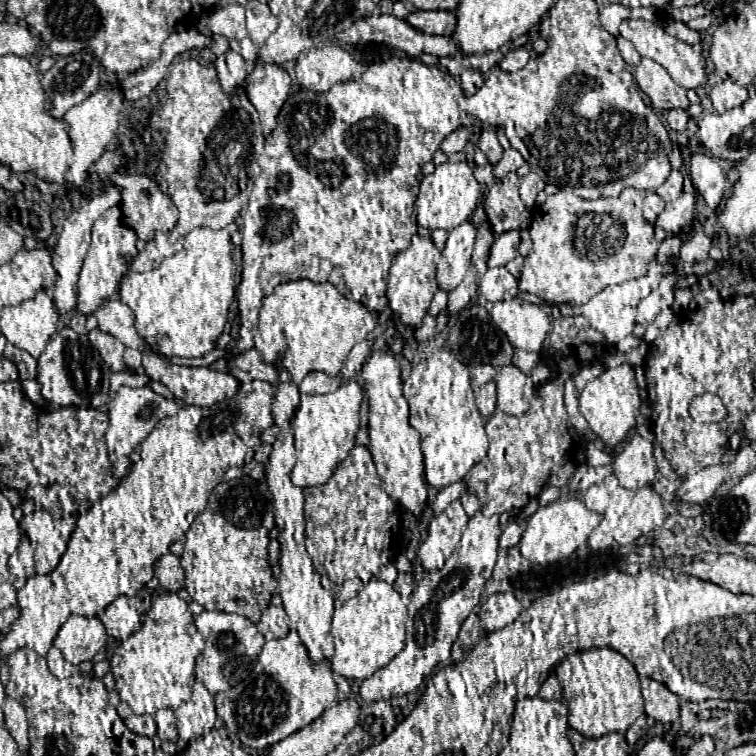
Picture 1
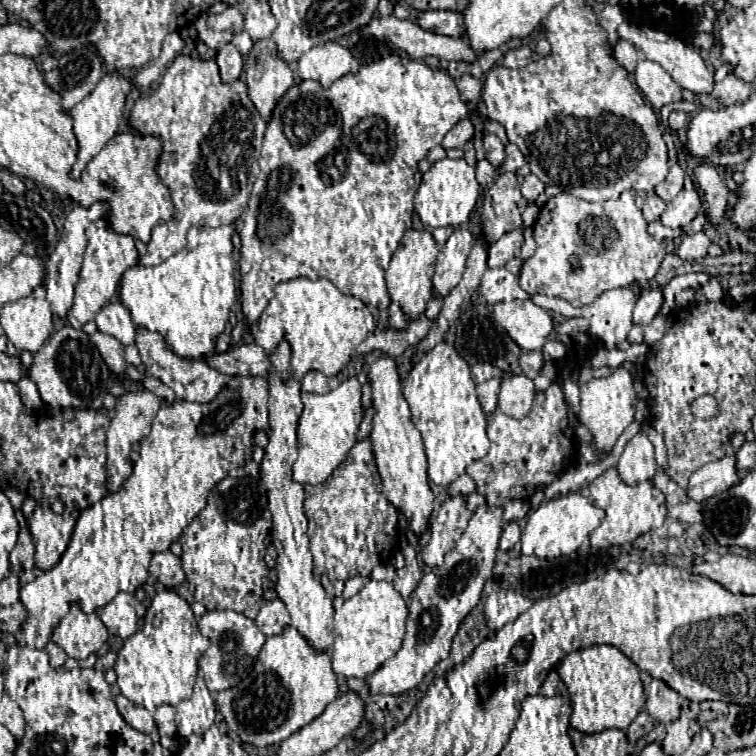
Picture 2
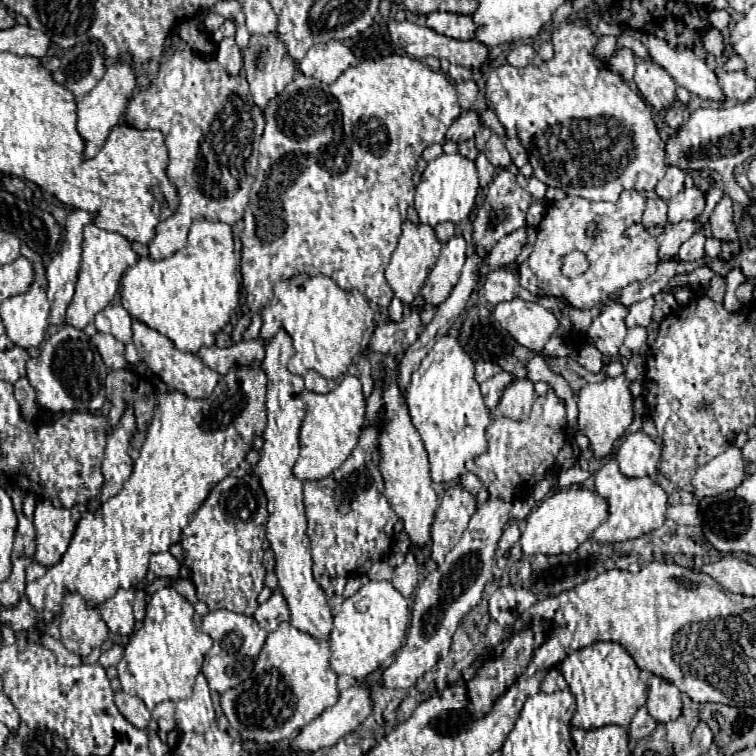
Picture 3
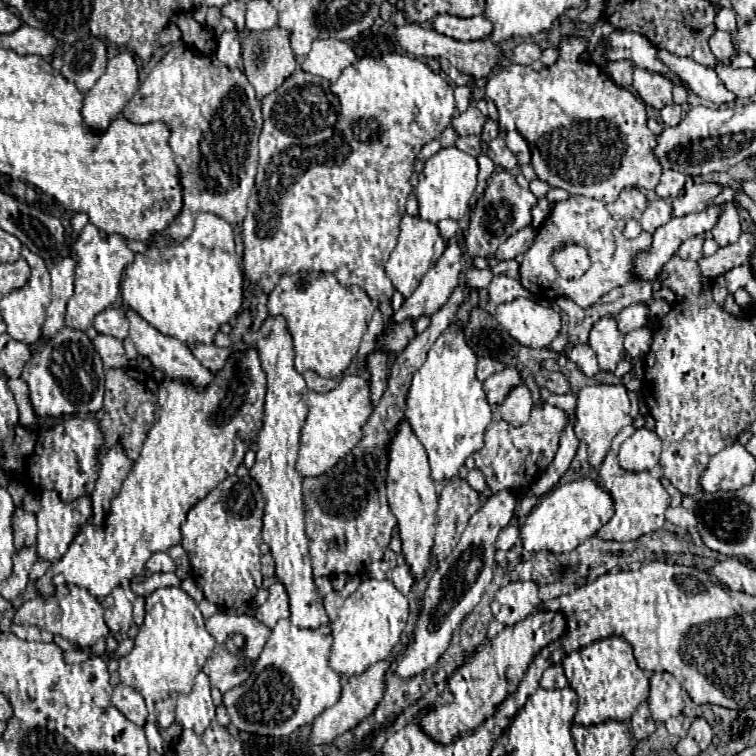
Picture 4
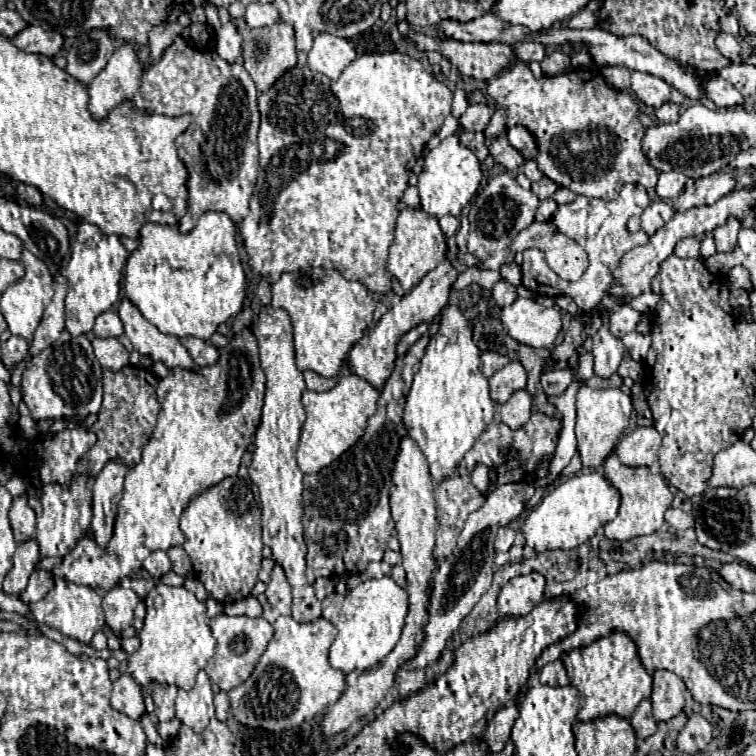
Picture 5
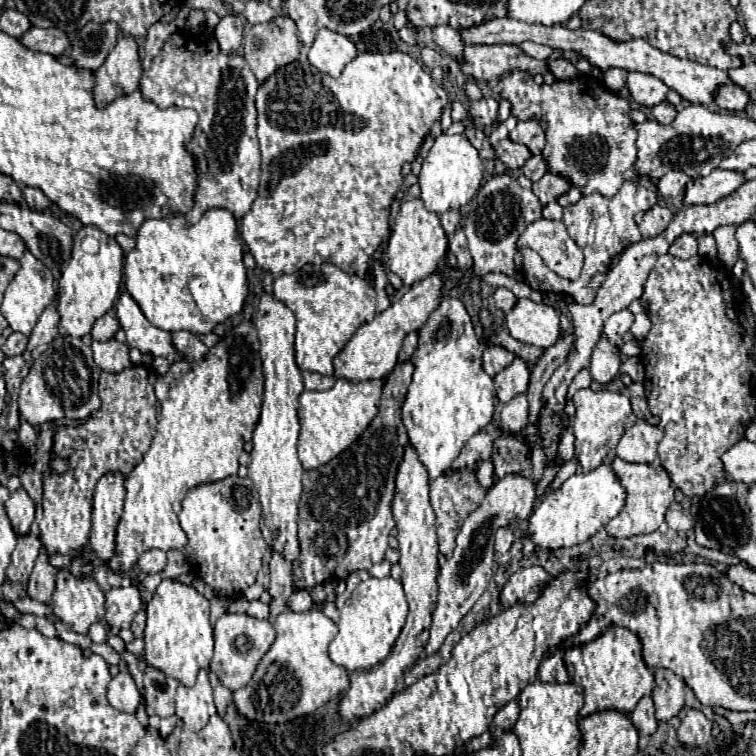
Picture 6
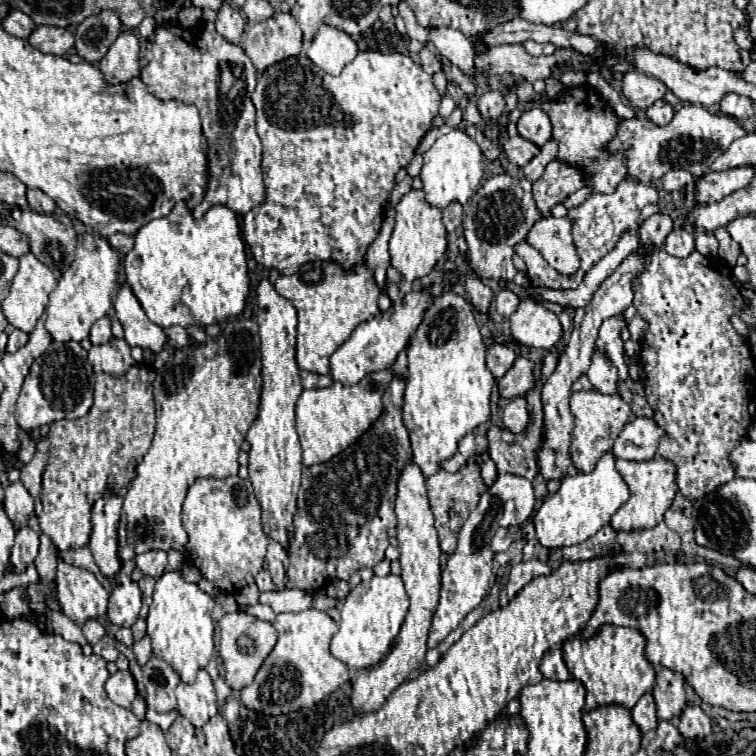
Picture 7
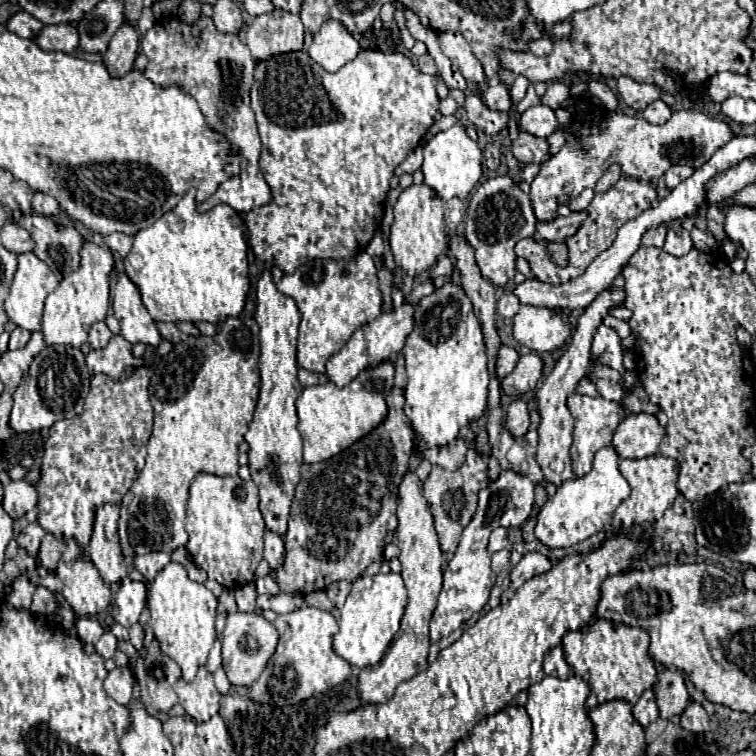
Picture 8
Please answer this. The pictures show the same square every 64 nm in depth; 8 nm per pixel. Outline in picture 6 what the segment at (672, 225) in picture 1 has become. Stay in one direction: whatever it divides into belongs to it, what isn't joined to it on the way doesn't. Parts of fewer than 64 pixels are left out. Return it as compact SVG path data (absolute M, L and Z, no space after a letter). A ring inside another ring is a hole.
M712 170L706 178L696 178L686 186L684 204L714 204L720 198L732 194L746 182L744 172L736 170Z

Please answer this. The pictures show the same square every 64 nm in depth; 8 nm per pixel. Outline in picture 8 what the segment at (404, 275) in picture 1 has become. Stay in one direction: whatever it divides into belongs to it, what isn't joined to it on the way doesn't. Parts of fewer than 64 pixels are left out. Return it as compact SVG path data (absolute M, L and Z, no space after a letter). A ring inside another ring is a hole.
M412 184L404 188L394 204L394 224L390 234L390 248L396 260L406 274L416 276L436 264L436 258L446 248L446 224L444 224L444 202L436 192L422 184Z

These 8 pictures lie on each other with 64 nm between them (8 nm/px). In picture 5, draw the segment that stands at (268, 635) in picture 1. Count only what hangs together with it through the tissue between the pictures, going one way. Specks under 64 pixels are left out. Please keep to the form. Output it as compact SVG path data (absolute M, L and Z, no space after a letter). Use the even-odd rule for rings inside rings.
M274 564L272 570L272 580L266 586L266 606L264 606L264 614L262 618L266 618L270 624L274 624L274 620L278 616L288 616L290 608L292 608L292 588L288 584L288 578L282 570L280 564Z

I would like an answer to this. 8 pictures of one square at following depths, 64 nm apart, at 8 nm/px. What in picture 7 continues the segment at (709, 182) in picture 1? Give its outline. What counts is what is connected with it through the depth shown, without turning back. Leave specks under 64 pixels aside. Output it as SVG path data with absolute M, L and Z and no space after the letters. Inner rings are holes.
M720 228L716 230L716 240L720 242L720 250L718 250L718 256L720 260L724 260L730 268L736 266L736 258L740 256L740 246L730 238L730 234L726 232L726 228Z

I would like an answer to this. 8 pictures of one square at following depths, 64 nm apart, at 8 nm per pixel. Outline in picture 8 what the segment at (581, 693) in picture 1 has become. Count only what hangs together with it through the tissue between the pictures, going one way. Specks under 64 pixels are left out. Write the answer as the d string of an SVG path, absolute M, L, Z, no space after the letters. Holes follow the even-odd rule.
M594 618L592 624L578 632L568 632L564 636L564 656L572 666L576 676L582 676L590 684L590 696L586 700L588 708L608 700L626 700L636 704L640 694L654 686L656 668L648 656L650 636L644 628L616 624L604 618Z

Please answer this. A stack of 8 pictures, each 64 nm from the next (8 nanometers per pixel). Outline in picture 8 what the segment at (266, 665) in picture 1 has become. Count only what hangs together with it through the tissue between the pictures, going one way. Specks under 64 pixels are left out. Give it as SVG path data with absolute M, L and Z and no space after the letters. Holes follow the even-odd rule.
M304 606L280 614L274 626L280 632L278 648L262 676L250 688L250 698L256 698L256 702L268 702L274 706L296 704L342 684L350 676L350 664L332 648L332 636L338 632L338 622L330 612Z

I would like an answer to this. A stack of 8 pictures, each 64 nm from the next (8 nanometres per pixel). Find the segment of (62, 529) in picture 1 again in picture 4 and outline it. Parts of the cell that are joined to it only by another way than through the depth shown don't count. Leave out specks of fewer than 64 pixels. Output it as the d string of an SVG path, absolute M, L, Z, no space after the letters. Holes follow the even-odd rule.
M44 490L42 498L40 498L40 504L42 504L42 508L36 514L36 518L38 518L36 550L38 550L40 558L54 562L54 560L60 560L66 554L66 550L72 544L74 536L90 520L90 516L92 516L92 502L90 502L90 496L80 496L74 502L62 502L56 490Z

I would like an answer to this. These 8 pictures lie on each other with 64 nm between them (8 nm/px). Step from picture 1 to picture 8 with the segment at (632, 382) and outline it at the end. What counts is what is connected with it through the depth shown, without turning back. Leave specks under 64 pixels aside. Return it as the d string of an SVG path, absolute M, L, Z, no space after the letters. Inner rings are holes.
M572 394L568 398L568 410L574 416L574 442L572 442L572 450L570 450L572 470L578 478L582 478L590 472L596 450L600 450L602 446L608 446L612 442L612 434L614 434L616 426L620 424L620 418L624 418L624 408L620 404L604 400L602 396L588 398L582 394Z

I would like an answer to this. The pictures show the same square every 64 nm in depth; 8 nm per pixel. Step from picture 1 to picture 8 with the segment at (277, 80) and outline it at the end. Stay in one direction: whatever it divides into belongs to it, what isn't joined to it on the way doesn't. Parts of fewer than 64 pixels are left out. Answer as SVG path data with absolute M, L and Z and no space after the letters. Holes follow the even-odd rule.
M274 10L256 16L246 32L246 46L254 60L270 58L272 54L300 50L304 42L304 26L298 14Z

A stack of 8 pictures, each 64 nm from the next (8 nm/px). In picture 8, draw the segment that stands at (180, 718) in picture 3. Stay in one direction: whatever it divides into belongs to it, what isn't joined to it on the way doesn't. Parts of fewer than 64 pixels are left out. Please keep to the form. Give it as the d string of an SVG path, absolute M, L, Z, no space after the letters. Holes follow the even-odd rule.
M200 666L196 678L192 682L178 680L174 684L174 690L180 698L182 708L196 720L206 722L210 714L218 712L220 708L220 692L214 686L212 674L206 670L206 666Z

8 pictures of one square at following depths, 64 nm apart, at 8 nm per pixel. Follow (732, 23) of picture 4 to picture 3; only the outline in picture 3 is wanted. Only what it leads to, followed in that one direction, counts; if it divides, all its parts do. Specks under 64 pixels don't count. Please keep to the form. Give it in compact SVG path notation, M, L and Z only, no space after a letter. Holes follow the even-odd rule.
M712 10L710 12L710 22L718 30L726 30L728 24L730 24L730 20L732 20L732 16L730 16L728 10Z

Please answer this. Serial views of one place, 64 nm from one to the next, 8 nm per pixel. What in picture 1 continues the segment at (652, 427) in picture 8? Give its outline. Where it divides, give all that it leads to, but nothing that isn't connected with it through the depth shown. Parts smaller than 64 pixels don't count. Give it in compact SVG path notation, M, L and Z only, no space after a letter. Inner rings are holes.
M638 434L626 444L626 448L614 460L614 470L612 470L620 486L636 490L640 486L654 482L656 468L654 468L652 450L654 444Z

